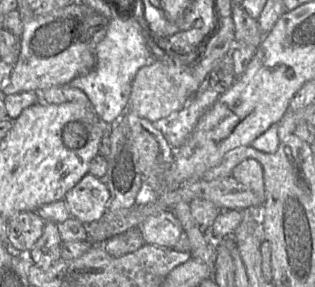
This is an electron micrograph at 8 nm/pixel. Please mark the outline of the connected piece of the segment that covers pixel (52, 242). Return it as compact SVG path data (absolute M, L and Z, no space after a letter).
M52 221L45 222L41 237L29 251L32 265L49 267L61 260L61 242L58 224Z

